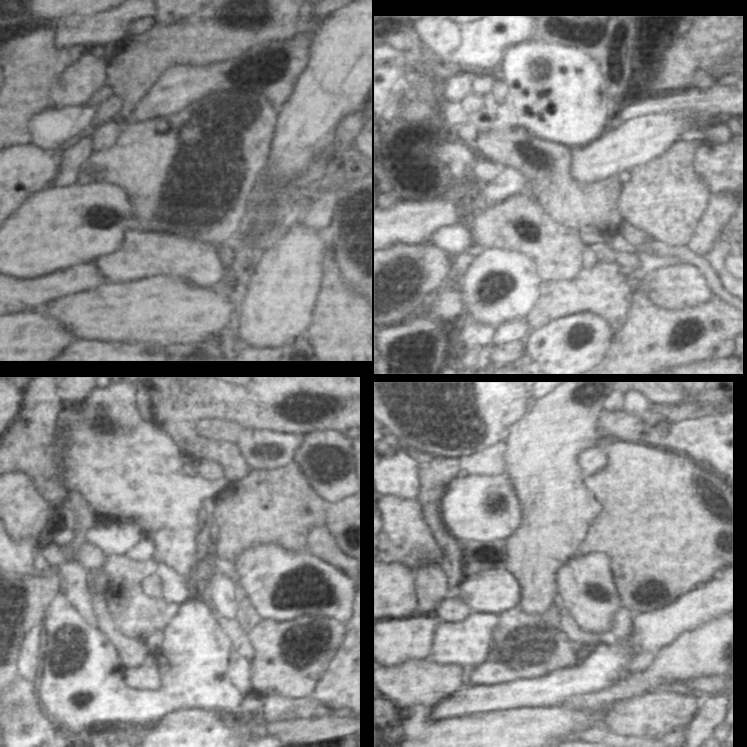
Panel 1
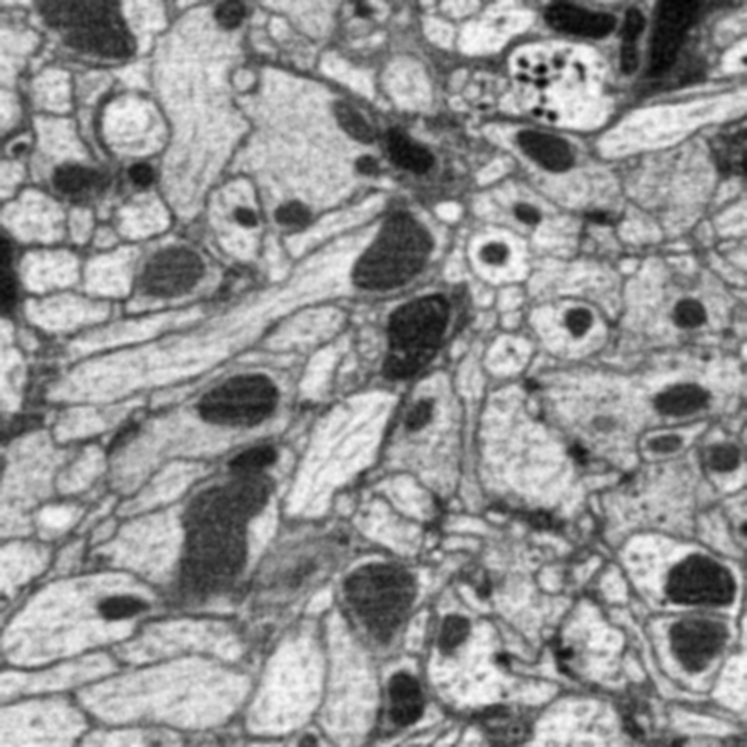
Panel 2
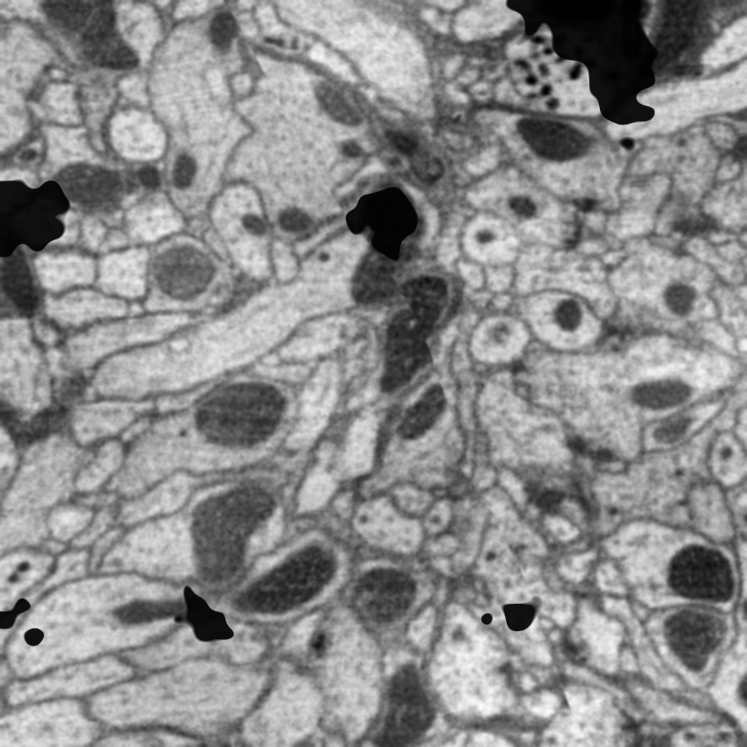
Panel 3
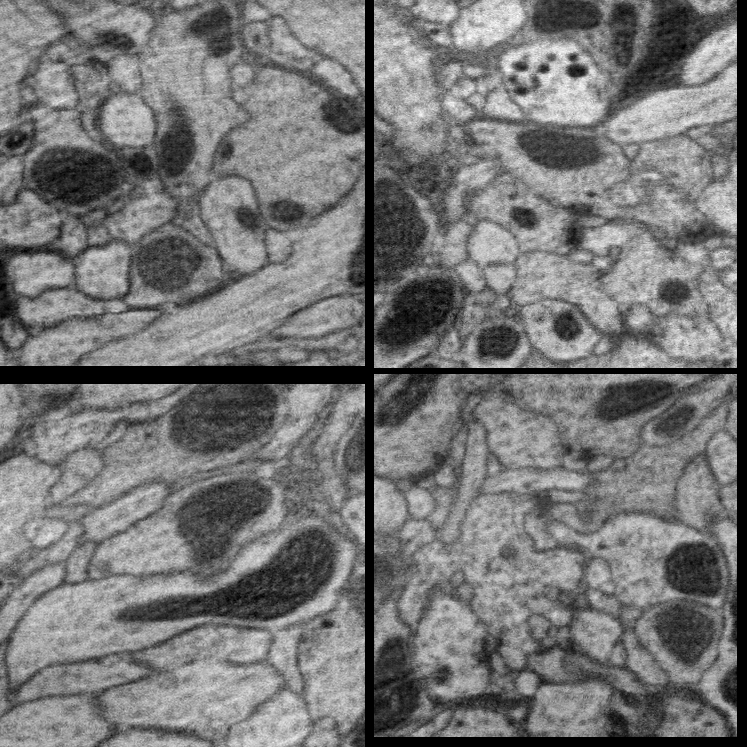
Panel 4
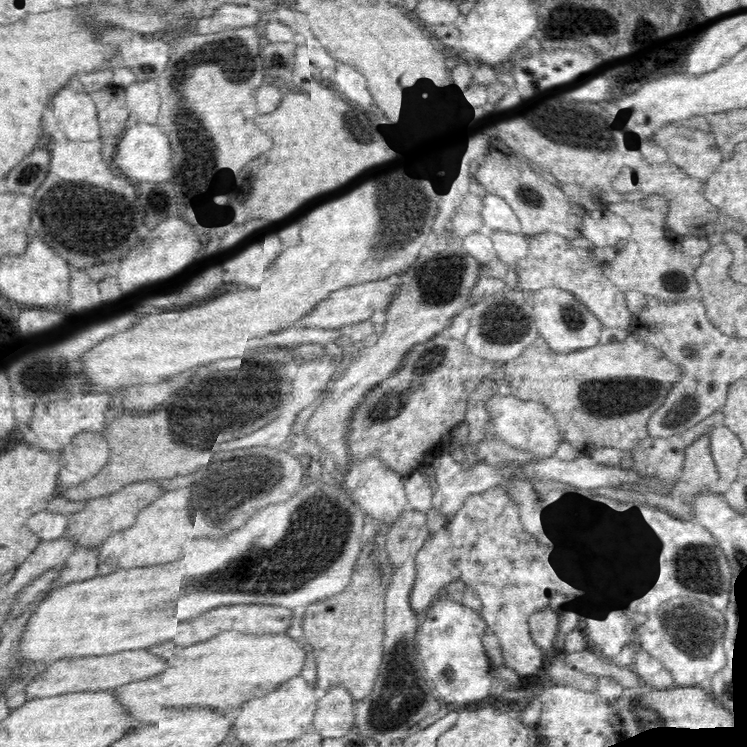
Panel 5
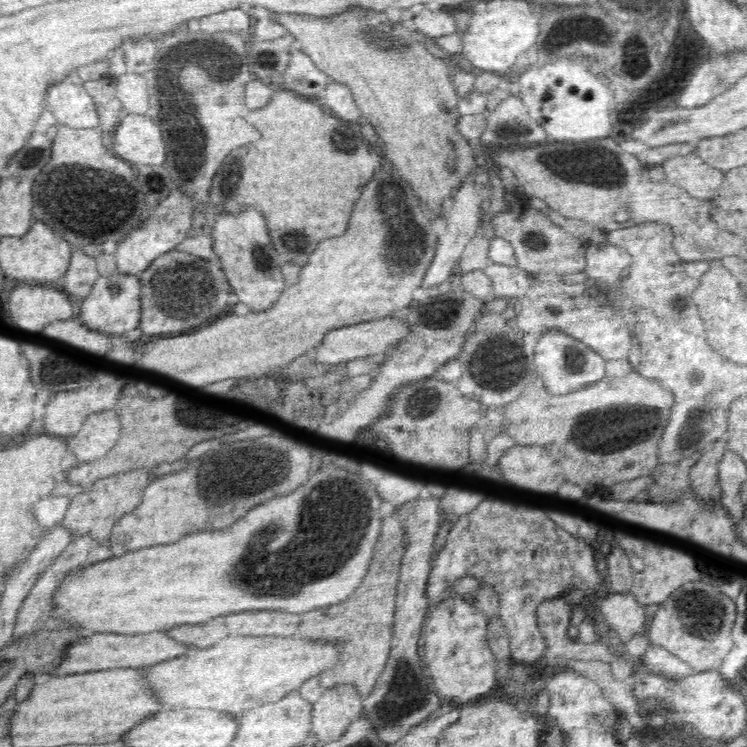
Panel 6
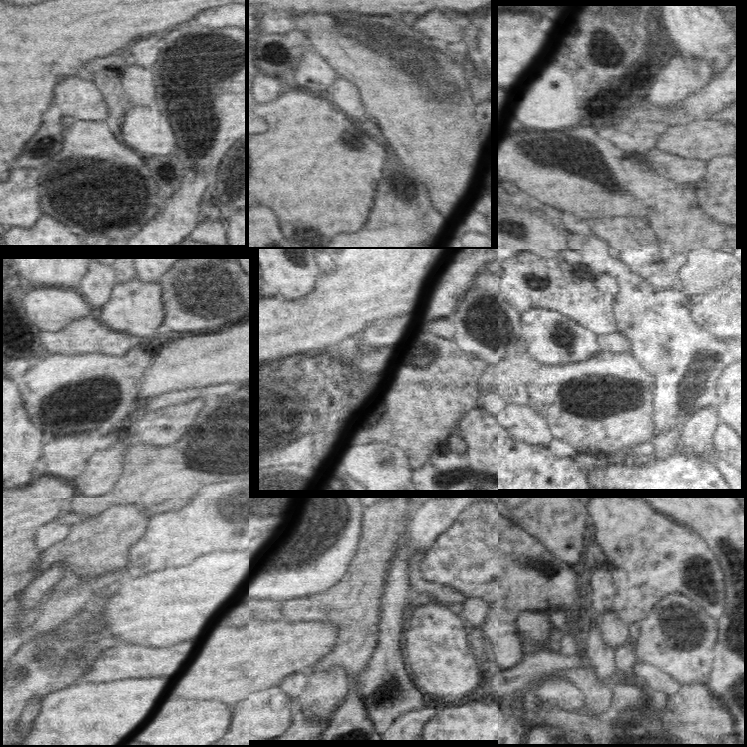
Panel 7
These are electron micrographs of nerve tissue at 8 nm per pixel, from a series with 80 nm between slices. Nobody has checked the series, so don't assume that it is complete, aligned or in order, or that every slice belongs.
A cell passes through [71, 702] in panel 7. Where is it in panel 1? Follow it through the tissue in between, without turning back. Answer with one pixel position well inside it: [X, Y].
[23, 339]

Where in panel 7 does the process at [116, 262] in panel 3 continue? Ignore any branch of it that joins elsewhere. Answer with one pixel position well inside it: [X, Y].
[137, 308]

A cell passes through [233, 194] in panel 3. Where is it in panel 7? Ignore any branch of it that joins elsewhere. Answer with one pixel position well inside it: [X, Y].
[253, 237]

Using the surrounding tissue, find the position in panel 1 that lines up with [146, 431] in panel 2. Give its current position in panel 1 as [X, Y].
[145, 41]

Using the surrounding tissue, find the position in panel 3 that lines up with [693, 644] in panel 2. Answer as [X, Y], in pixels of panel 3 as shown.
[692, 639]

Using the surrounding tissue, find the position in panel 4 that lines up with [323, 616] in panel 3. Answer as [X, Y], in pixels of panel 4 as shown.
[312, 619]

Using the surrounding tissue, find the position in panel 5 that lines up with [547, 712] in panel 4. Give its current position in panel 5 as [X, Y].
[554, 715]

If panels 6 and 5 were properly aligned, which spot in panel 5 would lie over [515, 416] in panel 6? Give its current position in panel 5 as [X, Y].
[515, 372]

